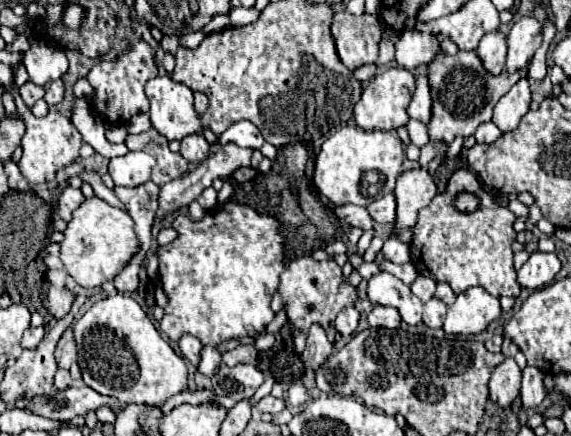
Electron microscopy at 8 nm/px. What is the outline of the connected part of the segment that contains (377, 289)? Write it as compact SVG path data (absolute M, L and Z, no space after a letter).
M379 272L369 280L367 296L373 304L393 306L399 310L407 324L419 324L423 314L423 302L411 292L407 284L389 272Z

